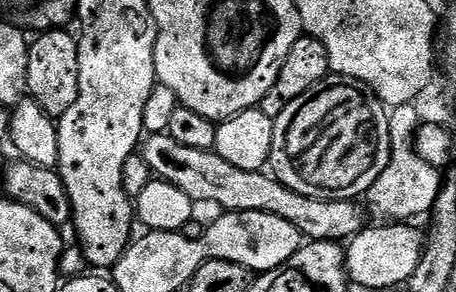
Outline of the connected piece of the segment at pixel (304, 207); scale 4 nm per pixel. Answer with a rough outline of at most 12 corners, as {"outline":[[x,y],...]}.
{"outline":[[166,133],[141,154],[192,203],[255,210],[307,241],[350,241],[358,202],[305,197]]}

